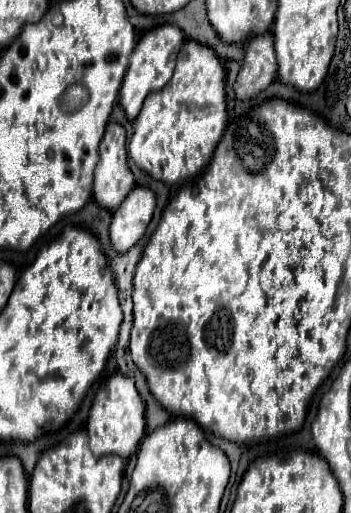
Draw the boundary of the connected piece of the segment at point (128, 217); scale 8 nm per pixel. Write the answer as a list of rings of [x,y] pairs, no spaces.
[[[137,185],[115,209],[111,221],[111,245],[117,253],[127,253],[145,233],[155,211],[155,193]]]

